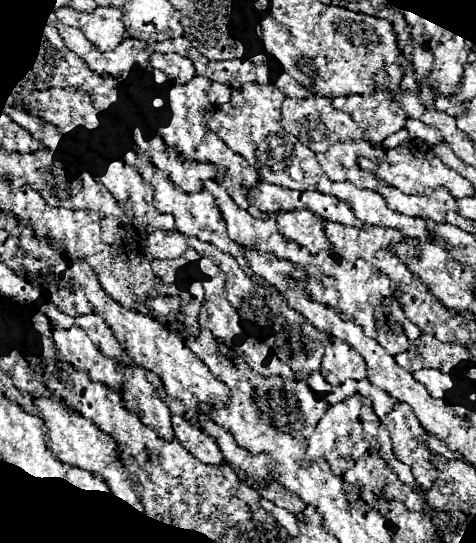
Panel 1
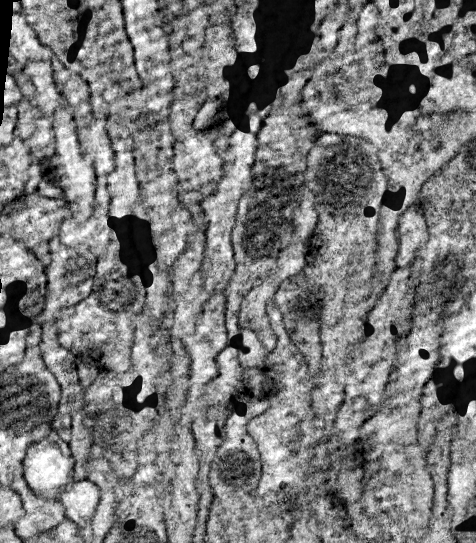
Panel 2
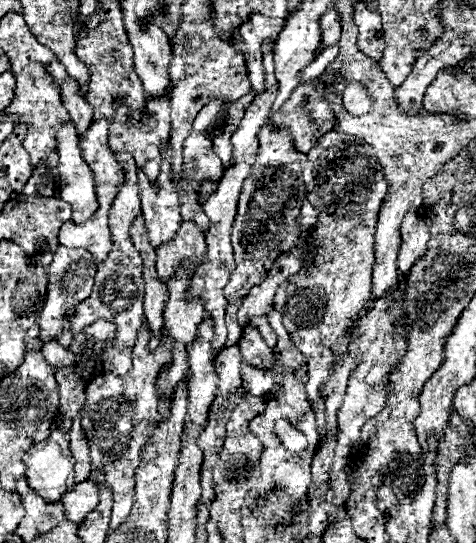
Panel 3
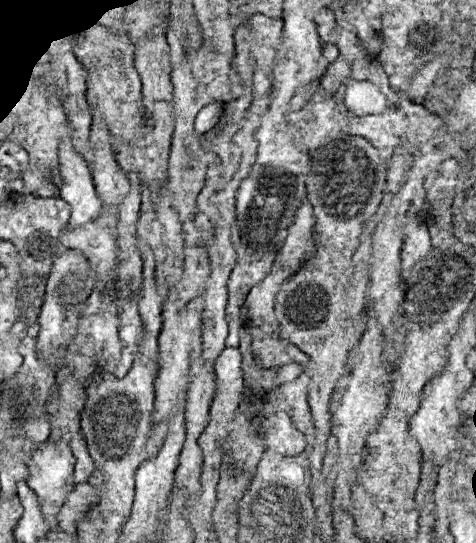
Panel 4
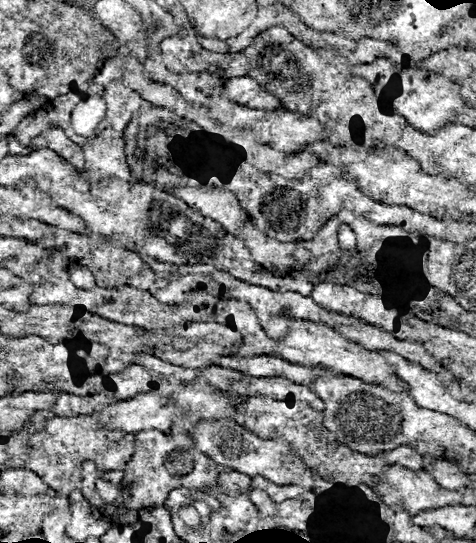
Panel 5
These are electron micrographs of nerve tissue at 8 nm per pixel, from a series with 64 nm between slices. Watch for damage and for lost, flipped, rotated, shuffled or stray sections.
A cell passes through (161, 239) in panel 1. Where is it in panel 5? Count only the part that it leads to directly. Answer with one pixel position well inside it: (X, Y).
(327, 242)

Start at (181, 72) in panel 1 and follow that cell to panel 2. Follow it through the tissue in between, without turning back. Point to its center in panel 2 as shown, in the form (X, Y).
(81, 445)

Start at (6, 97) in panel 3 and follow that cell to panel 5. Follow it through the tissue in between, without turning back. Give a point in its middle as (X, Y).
(20, 482)

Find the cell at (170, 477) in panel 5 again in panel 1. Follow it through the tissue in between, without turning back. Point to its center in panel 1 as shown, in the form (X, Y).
(378, 114)

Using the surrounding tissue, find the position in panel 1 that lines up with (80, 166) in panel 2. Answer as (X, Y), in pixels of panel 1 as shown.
(403, 177)

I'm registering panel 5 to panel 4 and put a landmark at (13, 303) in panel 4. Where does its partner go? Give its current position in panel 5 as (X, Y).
(231, 499)

